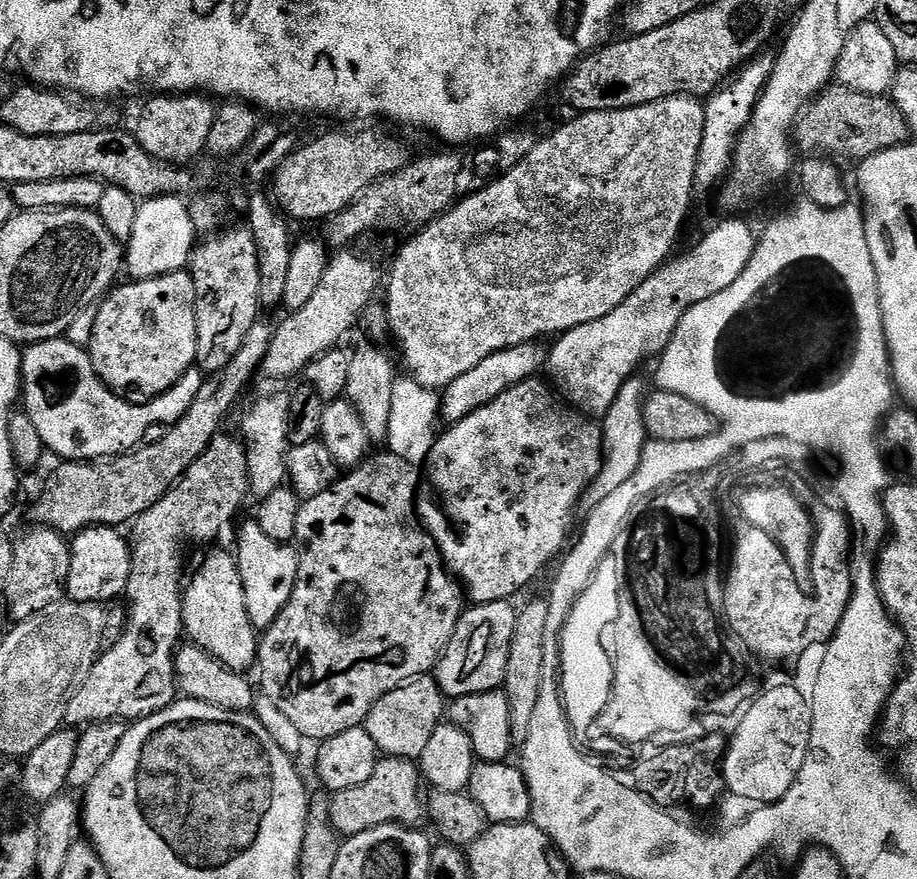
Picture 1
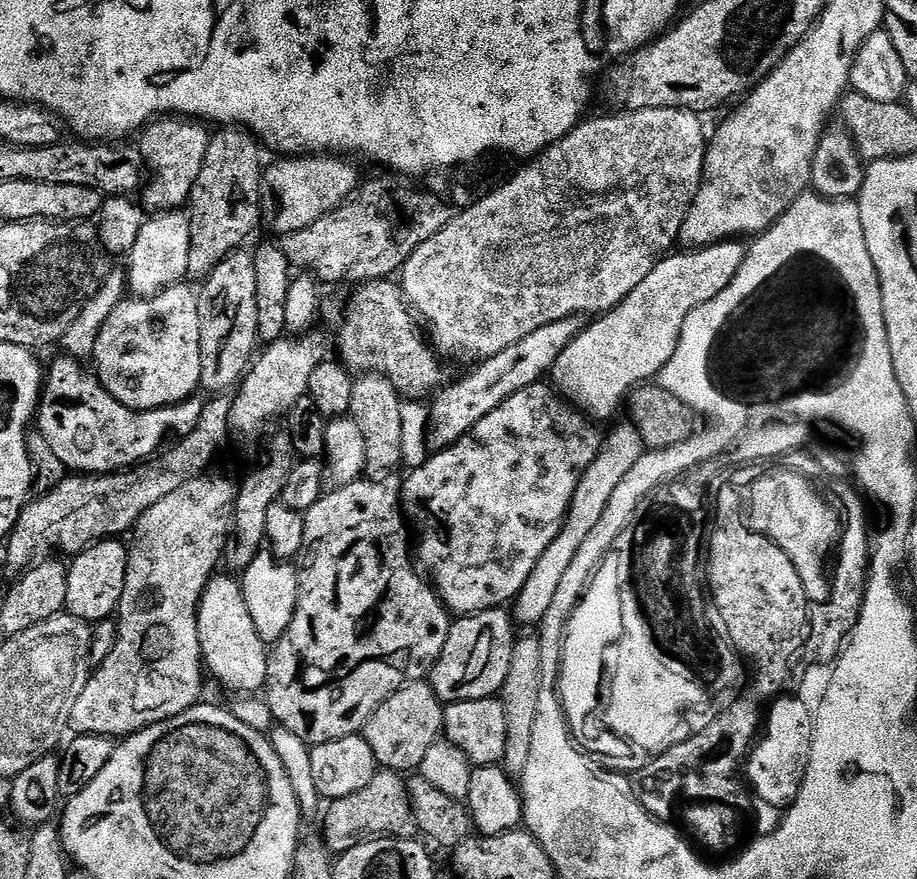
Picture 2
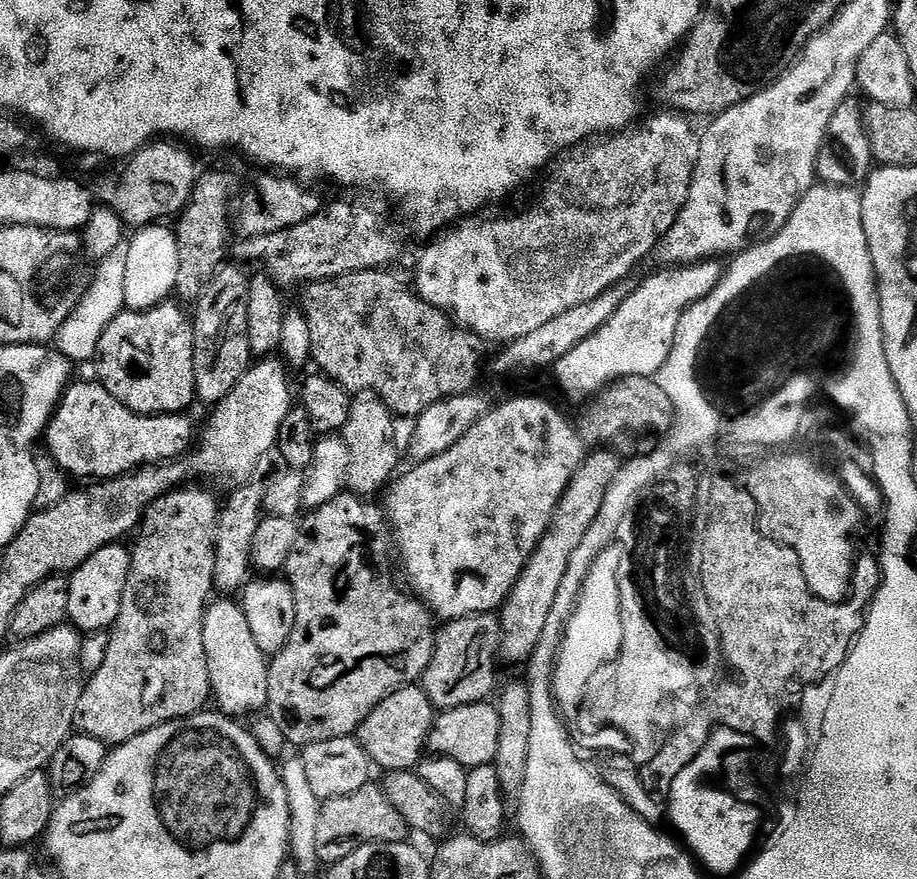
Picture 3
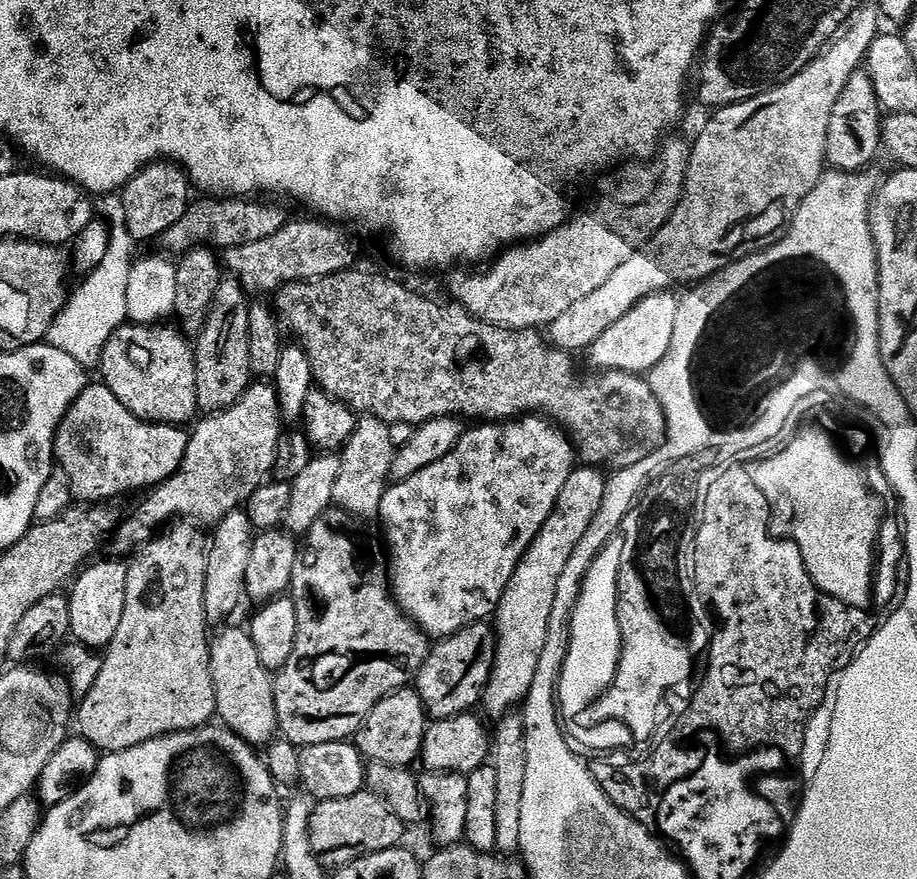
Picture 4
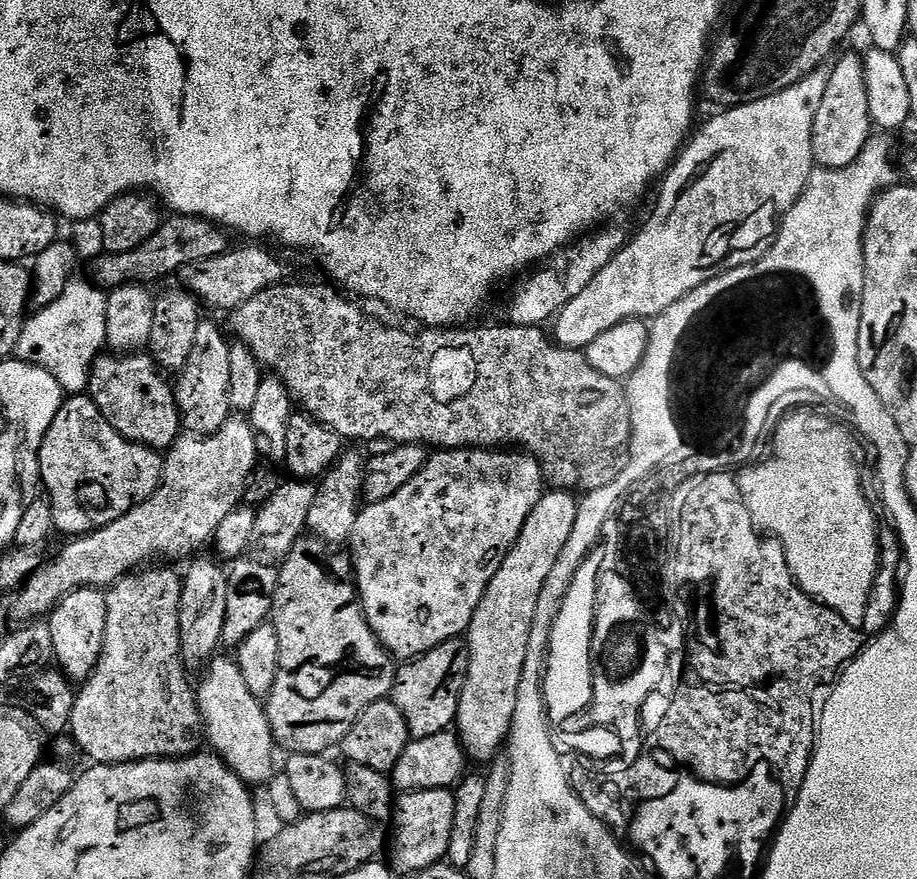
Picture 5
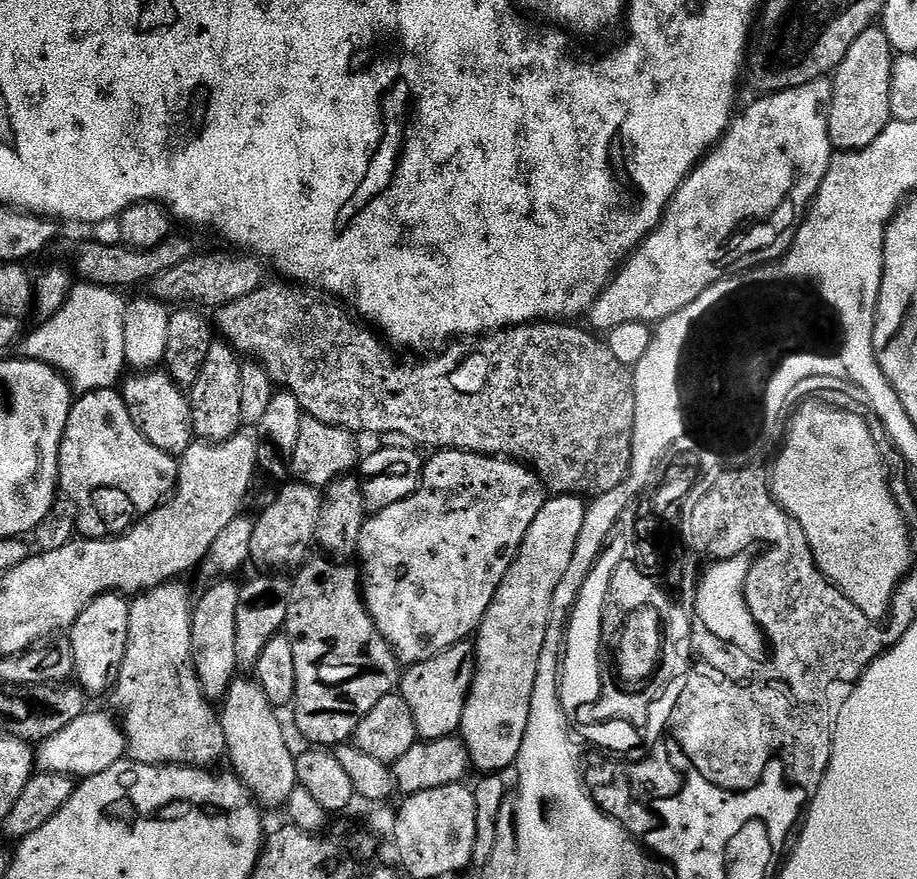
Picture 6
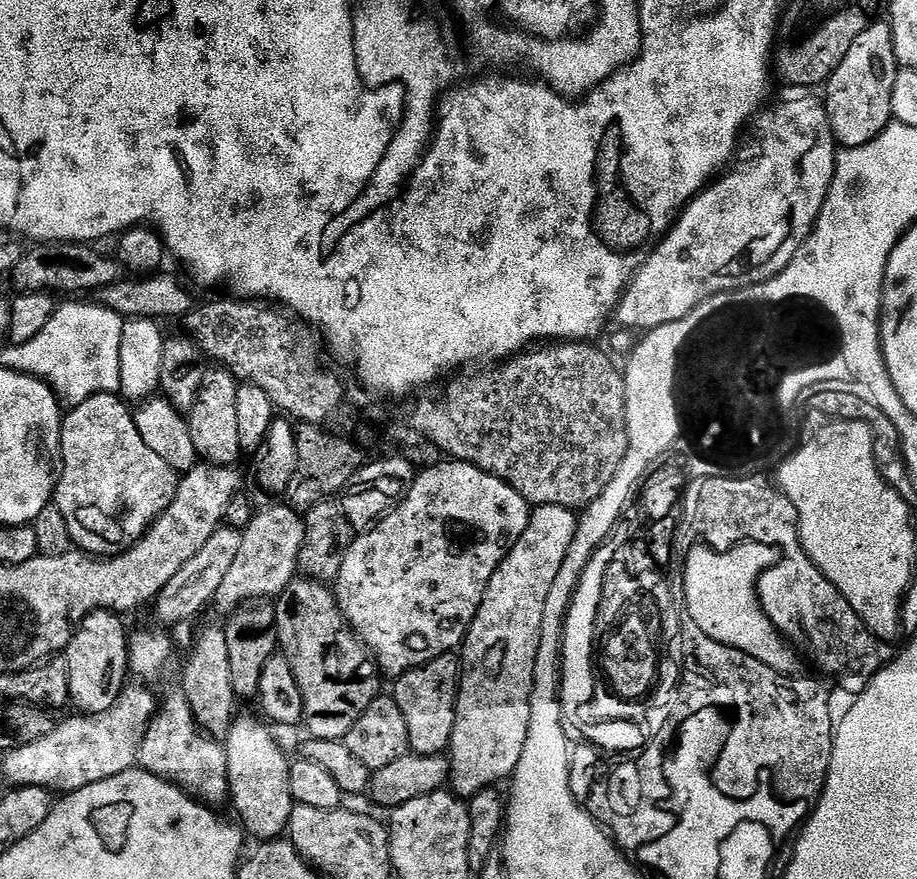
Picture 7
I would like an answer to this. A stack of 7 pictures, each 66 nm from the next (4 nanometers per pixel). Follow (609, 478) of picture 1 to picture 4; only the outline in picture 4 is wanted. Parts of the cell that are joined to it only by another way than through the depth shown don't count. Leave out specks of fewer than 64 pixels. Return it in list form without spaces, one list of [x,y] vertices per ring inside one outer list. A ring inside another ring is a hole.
[[[577,466],[572,469],[570,478],[566,478],[566,486],[562,486],[562,494],[558,494],[558,502],[550,518],[540,525],[539,534],[520,559],[520,565],[514,570],[502,594],[494,613],[496,647],[491,657],[490,679],[486,684],[486,700],[488,696],[488,704],[497,714],[511,709],[508,708],[511,704],[519,705],[534,682],[534,674],[538,674],[542,646],[546,646],[546,634],[550,630],[558,578],[574,553],[574,548],[586,534],[591,520],[598,514],[605,483],[605,473],[599,468]]]

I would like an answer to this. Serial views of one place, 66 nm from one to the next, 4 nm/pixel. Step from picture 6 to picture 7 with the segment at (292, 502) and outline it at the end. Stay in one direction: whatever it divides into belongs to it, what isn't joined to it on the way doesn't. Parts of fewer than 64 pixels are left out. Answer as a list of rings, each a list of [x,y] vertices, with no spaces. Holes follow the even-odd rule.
[[[270,504],[272,506],[260,511],[260,509],[253,515],[253,518],[247,525],[243,527],[242,533],[242,545],[240,546],[239,553],[233,561],[233,565],[231,565],[229,571],[227,571],[221,585],[219,586],[216,594],[214,595],[213,599],[213,609],[217,609],[220,613],[222,613],[222,616],[228,616],[231,615],[233,612],[236,611],[237,608],[243,607],[245,604],[248,604],[252,601],[261,601],[265,598],[276,598],[279,597],[281,593],[284,592],[286,586],[289,585],[289,583],[292,581],[292,579],[295,579],[295,576],[298,572],[299,567],[299,559],[300,559],[300,552],[301,552],[301,546],[304,544],[305,540],[305,519],[301,516],[301,513],[289,505],[282,504],[282,506],[274,506],[278,504]]]

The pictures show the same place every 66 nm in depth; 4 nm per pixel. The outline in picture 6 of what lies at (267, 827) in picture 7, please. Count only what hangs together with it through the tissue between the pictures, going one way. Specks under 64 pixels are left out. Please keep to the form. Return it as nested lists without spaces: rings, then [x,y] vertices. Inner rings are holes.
[[[233,679],[229,685],[228,693],[222,698],[224,712],[219,713],[226,734],[226,756],[229,761],[232,759],[231,771],[240,777],[261,809],[287,805],[290,794],[298,786],[294,775],[284,776],[284,768],[289,763],[284,750],[290,747],[290,741],[284,737],[284,728],[276,717],[277,709],[269,703],[257,681],[240,679]]]

